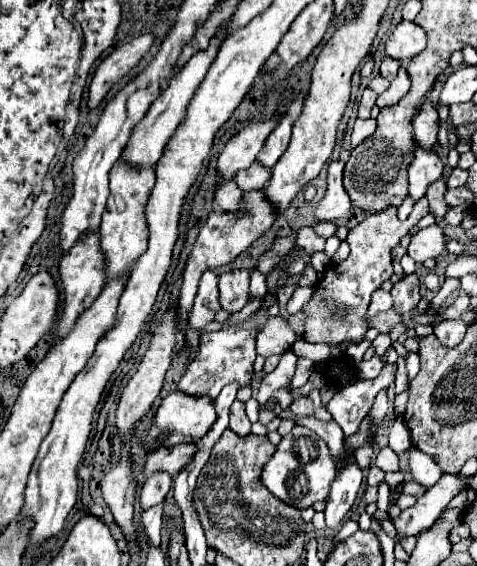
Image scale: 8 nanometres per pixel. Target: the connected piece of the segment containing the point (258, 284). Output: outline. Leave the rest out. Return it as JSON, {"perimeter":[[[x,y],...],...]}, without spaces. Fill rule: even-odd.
{"perimeter":[[[257,269],[251,271],[251,287],[249,287],[249,299],[263,299],[267,293],[265,285],[265,275],[259,273]]]}

